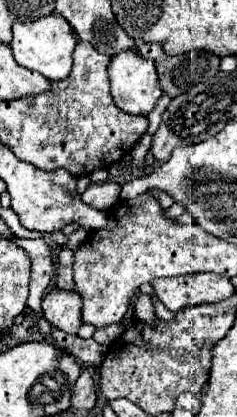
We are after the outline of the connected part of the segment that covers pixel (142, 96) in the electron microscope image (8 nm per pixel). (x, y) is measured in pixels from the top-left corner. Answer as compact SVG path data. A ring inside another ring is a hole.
M124 50L124 52L118 52L116 56L112 56L112 60L108 64L108 78L110 78L110 92L114 98L114 104L128 114L148 116L152 112L156 100L162 96L156 66L152 64L152 60L142 58L136 50Z

